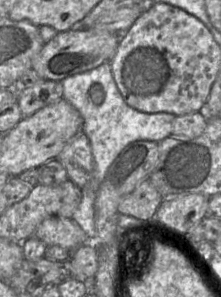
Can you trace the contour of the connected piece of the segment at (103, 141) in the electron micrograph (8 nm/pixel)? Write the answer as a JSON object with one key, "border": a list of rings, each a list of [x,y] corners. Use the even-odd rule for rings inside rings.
{"border":[[[110,62],[69,76],[62,81],[63,98],[68,101],[83,118],[83,131],[87,135],[93,153],[94,170],[89,183],[81,189],[81,200],[72,219],[84,230],[89,240],[95,240],[94,203],[97,191],[118,155],[131,143],[139,140],[161,142],[172,135],[176,116],[172,113],[144,113],[130,107],[123,99],[114,81]],[[94,84],[102,88],[99,105],[91,102],[89,92]]]}

